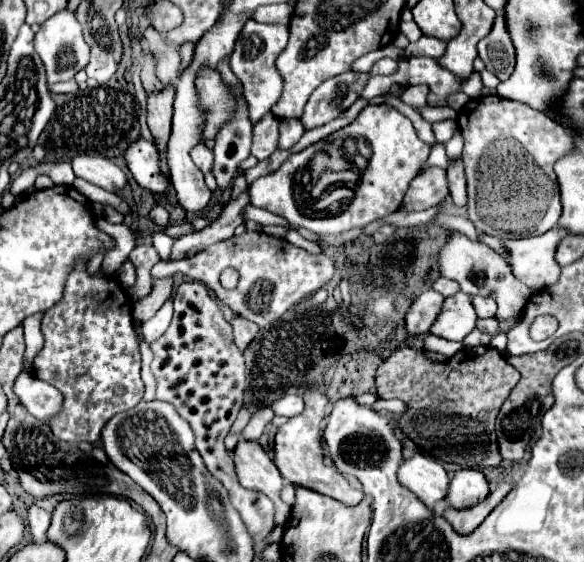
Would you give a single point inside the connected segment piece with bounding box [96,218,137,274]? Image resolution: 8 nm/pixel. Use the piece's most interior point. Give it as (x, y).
(124, 237)

